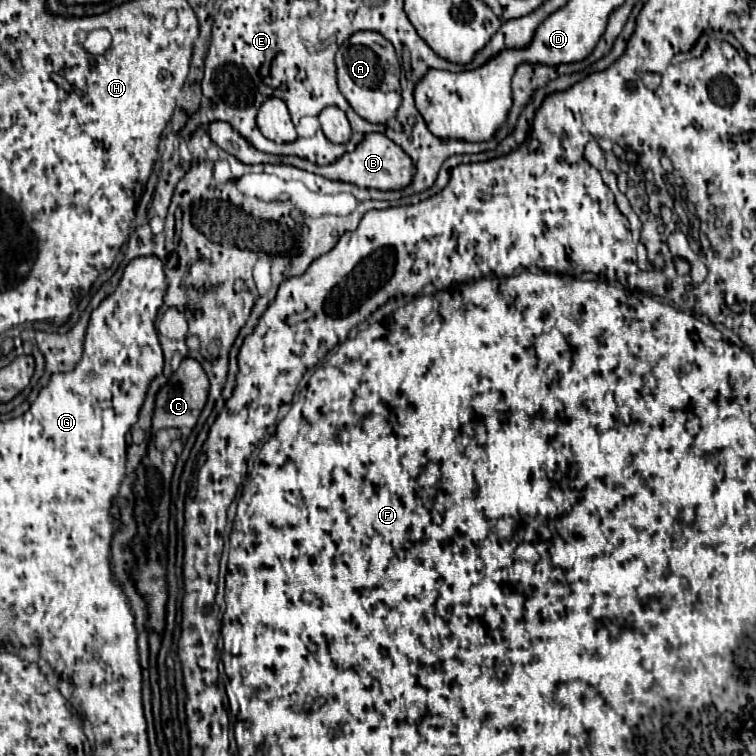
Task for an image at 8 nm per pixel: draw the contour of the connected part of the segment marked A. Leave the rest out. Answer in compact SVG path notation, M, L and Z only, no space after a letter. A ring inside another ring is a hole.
M358 31L346 39L336 53L338 87L352 109L368 123L386 123L392 119L402 103L400 63L390 41L376 31Z

